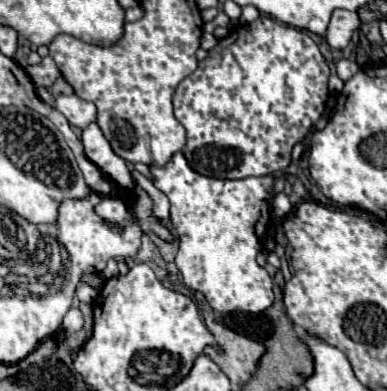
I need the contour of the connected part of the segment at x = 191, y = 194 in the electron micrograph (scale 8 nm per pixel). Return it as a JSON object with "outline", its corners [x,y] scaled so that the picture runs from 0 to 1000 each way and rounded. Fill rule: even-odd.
{"outline":[[[470,386],[444,396],[429,422],[388,422],[388,458],[398,478],[408,478],[439,514],[439,565],[460,591],[465,637],[455,652],[455,683],[470,703],[470,719],[496,744],[527,749],[537,780],[563,801],[677,801],[708,770],[703,714],[687,688],[661,673],[661,652],[677,637],[682,575],[677,540],[703,519],[703,478],[708,448],[682,453],[636,453],[636,458],[553,458],[532,448],[512,448],[486,417]]]}

